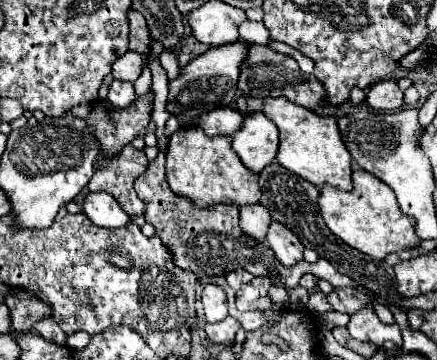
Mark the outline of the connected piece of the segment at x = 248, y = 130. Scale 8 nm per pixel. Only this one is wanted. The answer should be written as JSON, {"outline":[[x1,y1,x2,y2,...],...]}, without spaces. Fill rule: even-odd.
{"outline":[[261,112,245,116,241,130,233,136,233,150,239,154,245,168,259,174,269,166,279,150,279,130]]}

